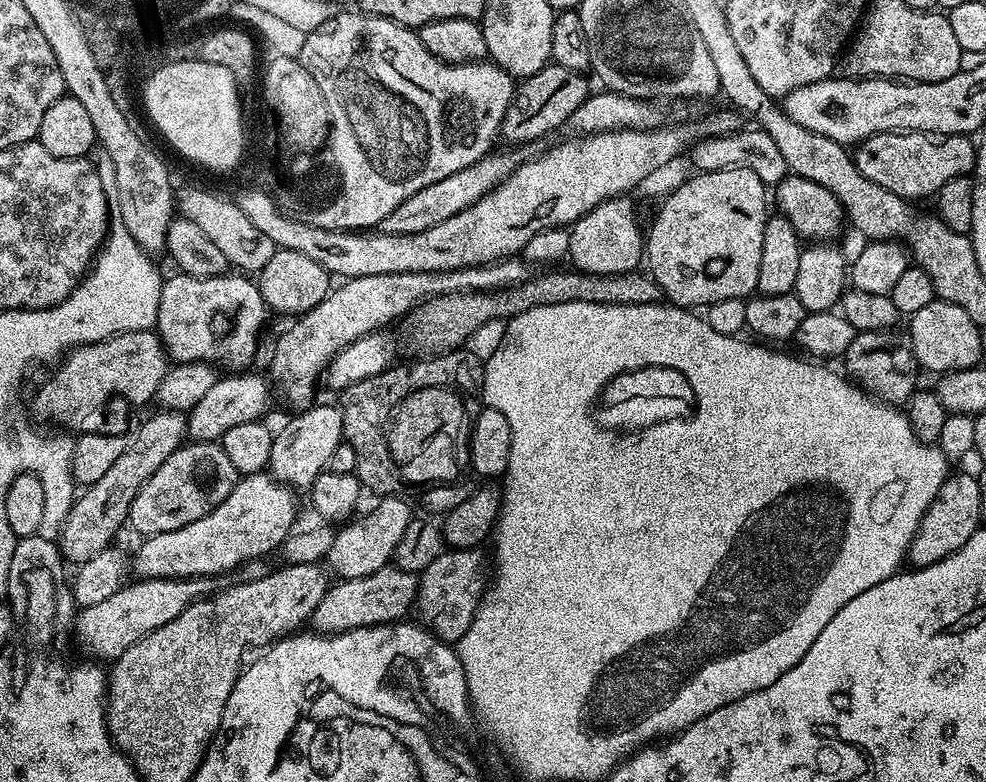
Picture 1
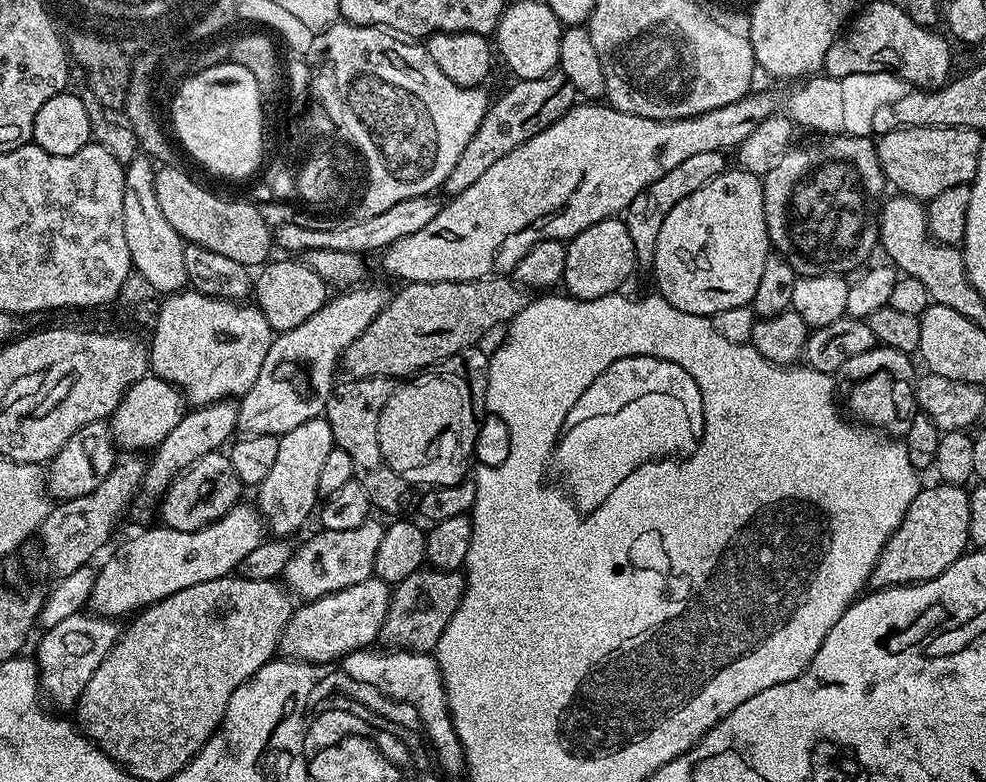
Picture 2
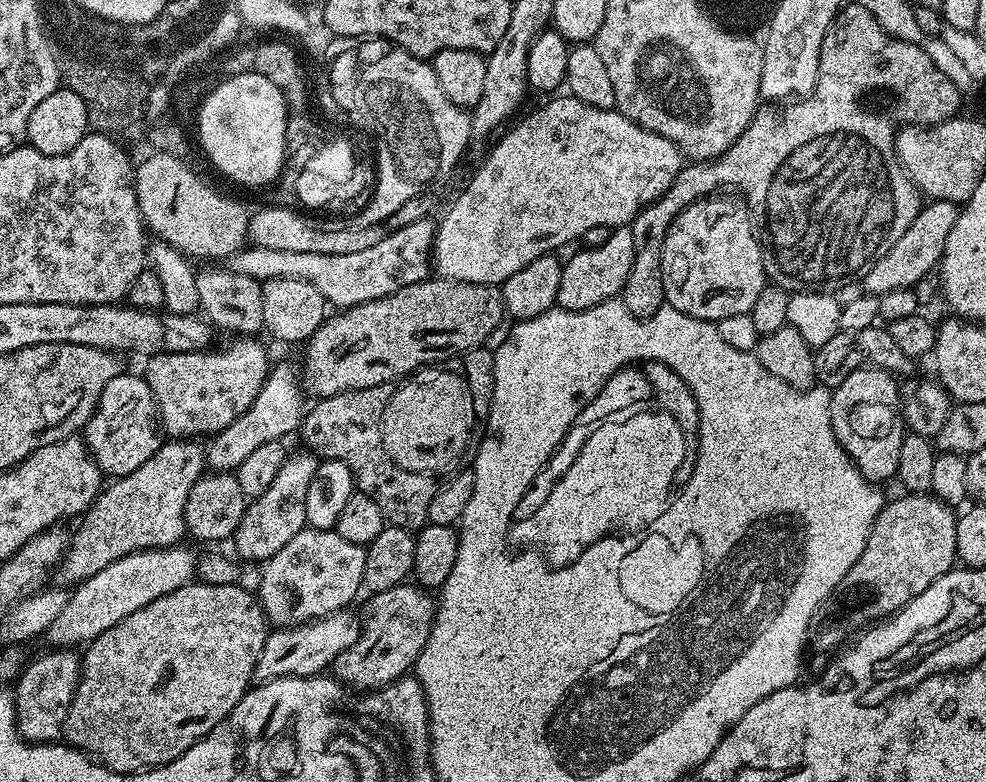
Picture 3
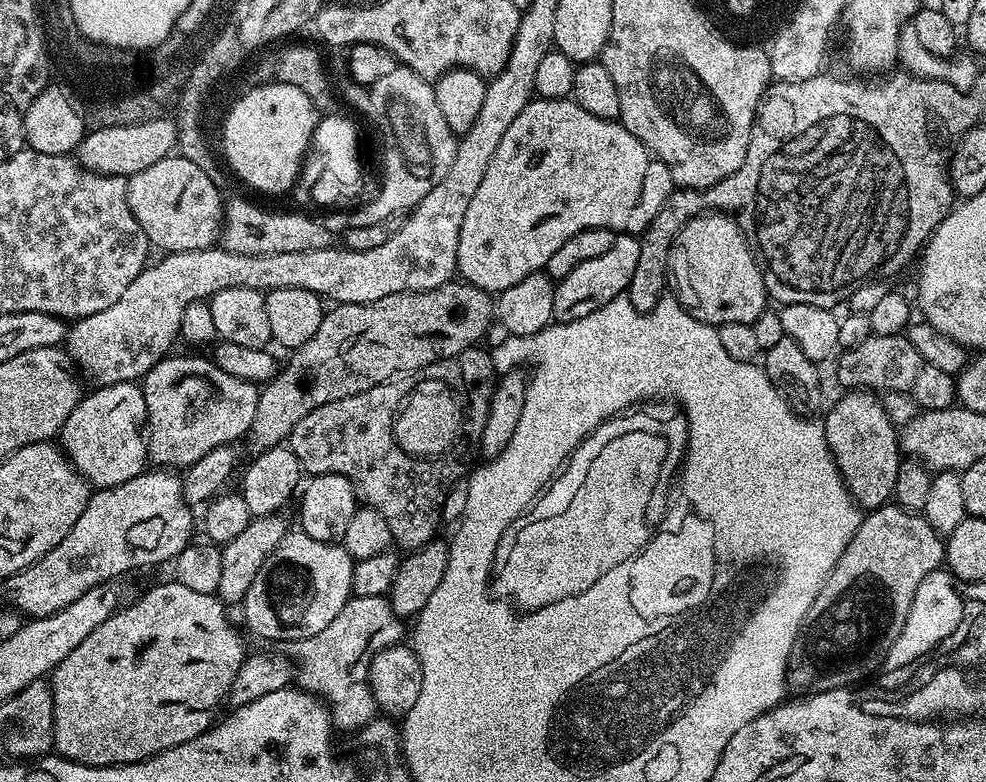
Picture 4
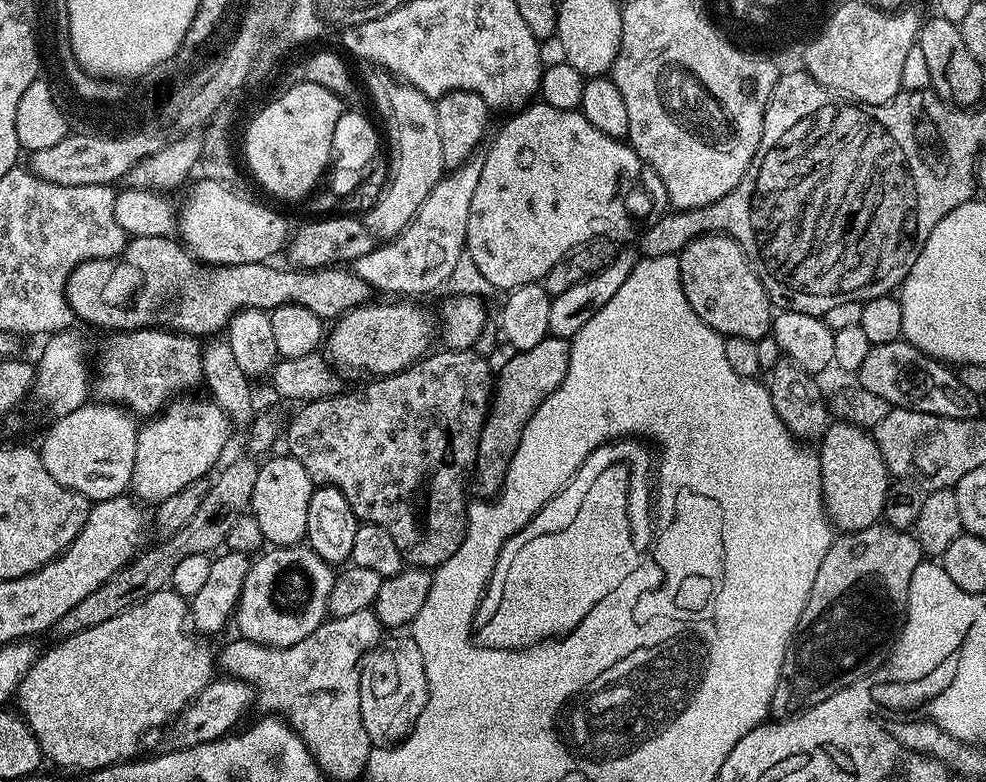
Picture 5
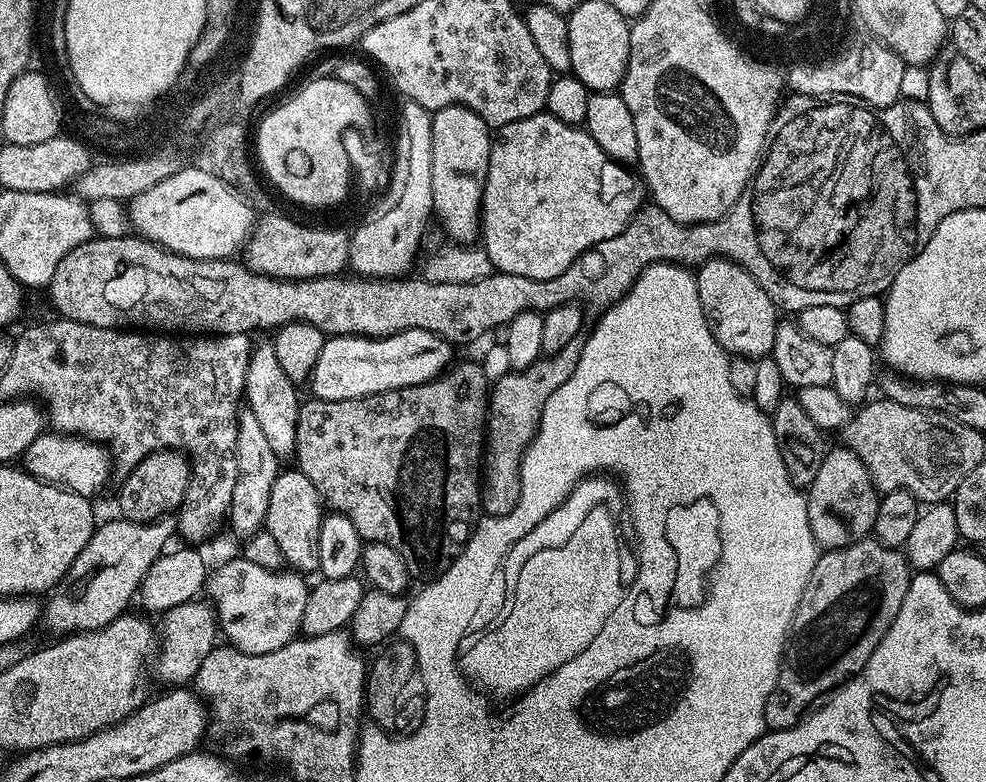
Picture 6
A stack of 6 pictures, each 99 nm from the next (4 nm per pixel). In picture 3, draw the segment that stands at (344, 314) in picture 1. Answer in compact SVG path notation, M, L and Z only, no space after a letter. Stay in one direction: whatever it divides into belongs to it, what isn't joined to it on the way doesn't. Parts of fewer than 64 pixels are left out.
M280 364L269 371L266 382L262 390L258 390L258 398L230 426L226 426L220 432L215 433L206 444L206 464L212 472L235 473L242 462L246 462L246 457L258 446L263 446L266 442L284 440L288 435L295 433L299 429L300 421L304 419L306 411L306 393L302 387L301 377L288 364Z

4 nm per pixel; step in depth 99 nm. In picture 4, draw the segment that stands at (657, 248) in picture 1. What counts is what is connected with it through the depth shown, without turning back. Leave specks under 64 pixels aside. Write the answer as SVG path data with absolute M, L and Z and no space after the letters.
M708 212L678 230L678 238L669 248L667 275L672 276L674 295L680 305L703 324L753 324L766 310L764 303L770 300L748 239L735 219L722 212Z

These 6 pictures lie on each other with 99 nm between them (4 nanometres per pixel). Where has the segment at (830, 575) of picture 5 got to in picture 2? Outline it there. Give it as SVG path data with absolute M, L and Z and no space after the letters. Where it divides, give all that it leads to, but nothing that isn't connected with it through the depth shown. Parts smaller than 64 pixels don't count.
M936 482L933 488L921 487L914 502L910 502L904 521L894 530L872 568L870 584L873 589L898 588L932 580L969 551L970 495L964 491L961 485L943 482Z

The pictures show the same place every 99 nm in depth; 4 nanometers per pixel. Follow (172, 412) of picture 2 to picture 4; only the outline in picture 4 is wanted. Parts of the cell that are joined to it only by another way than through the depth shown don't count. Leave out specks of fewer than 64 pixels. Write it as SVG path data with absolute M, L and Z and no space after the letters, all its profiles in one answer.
M127 380L117 384L101 384L97 392L81 395L78 406L62 426L59 447L81 476L93 489L118 486L130 482L145 471L148 460L148 407L144 389L139 383Z

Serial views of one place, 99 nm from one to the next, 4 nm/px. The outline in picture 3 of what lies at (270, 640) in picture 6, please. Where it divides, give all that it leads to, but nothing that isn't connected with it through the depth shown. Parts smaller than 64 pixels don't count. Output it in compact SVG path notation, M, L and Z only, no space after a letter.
M305 527L278 554L263 561L260 572L260 609L269 625L296 628L347 609L364 583L365 545L346 542L334 530Z

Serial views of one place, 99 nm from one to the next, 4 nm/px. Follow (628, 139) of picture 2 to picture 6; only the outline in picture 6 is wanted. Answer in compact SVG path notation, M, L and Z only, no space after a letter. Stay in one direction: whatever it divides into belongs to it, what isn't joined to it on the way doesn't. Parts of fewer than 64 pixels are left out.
M545 110L530 118L522 118L518 122L502 125L498 130L498 135L492 141L488 173L484 179L484 203L480 205L482 247L489 255L490 262L496 272L516 274L522 278L534 278L535 280L558 278L558 274L562 274L562 270L566 270L566 266L570 266L570 262L577 260L586 249L594 248L596 245L606 242L606 238L614 238L618 234L622 234L626 225L644 207L645 203L644 182L635 171L629 170L625 165L610 159L602 150L602 146L598 146L598 142L594 142L594 138L590 138L590 134L583 127L562 122Z

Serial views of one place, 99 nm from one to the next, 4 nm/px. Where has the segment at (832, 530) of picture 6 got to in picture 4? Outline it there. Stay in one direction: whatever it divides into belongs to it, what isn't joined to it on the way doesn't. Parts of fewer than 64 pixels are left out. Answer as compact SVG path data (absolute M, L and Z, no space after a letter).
M848 390L843 395L844 397L828 413L823 413L825 416L822 416L822 423L826 442L830 446L830 454L834 454L834 462L853 500L864 510L880 508L893 499L894 482L898 482L898 470L902 459L898 428L892 424L891 418L883 408L881 397L875 391Z

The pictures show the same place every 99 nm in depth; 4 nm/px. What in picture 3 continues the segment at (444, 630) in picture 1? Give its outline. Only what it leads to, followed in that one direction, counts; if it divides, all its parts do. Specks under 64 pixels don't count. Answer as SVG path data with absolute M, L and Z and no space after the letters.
M412 582L371 593L367 598L357 641L338 654L334 665L335 679L352 690L385 688L405 675L415 665L430 638L438 607L431 591Z

